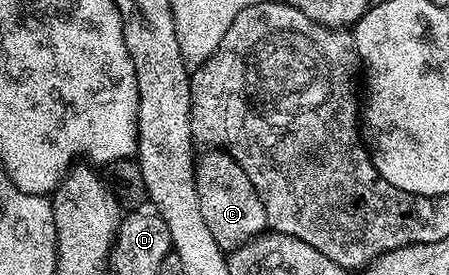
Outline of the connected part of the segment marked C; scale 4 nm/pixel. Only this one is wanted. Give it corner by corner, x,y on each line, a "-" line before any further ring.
218,148
207,149
203,154
206,155
197,159
194,168
194,183
200,196
200,212
208,223
212,236
216,236
216,244
229,252
267,229
264,204
256,188
252,188
248,172
244,172
244,168
236,164
231,154

